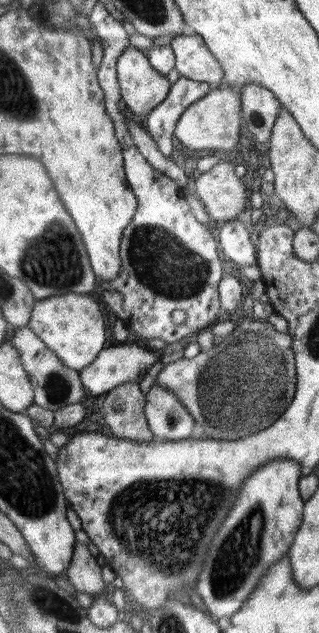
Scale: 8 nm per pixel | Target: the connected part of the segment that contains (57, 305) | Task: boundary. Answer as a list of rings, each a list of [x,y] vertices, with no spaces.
[[[68,293],[38,300],[32,308],[27,325],[63,365],[78,372],[94,362],[106,343],[106,329],[100,305],[86,294]]]

